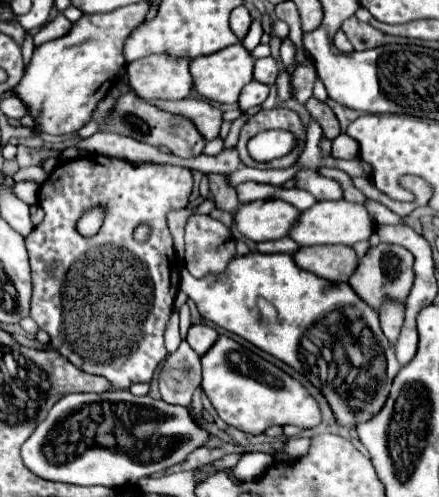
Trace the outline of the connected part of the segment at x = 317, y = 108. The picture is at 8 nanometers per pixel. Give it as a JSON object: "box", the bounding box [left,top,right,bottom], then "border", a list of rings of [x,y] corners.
{"box":[305,98,341,140],"border":[[[309,98],[307,104],[305,104],[305,108],[307,108],[307,112],[309,112],[309,114],[311,114],[319,124],[321,124],[323,134],[325,134],[327,138],[333,140],[335,136],[341,134],[339,122],[337,122],[333,110],[331,110],[325,102],[321,102],[321,100],[317,100],[317,98]]]}

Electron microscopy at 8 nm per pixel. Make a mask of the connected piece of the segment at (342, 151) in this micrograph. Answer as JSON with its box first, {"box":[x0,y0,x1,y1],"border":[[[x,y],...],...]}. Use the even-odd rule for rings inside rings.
{"box":[333,134,359,160],"border":[[[341,134],[339,138],[333,140],[333,158],[341,158],[341,160],[351,160],[359,156],[359,144],[349,138],[347,134]]]}

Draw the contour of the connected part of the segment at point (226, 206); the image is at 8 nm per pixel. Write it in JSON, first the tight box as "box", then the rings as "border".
{"box":[209,174,239,212],"border":[[[209,174],[209,188],[213,194],[213,202],[215,208],[225,210],[225,212],[235,212],[235,208],[239,206],[235,188],[229,188],[225,182],[225,176],[221,174]]]}

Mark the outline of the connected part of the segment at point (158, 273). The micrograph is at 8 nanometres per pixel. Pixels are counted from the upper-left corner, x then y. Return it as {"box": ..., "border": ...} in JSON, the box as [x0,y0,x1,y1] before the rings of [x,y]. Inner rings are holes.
{"box":[25,154,193,390],"border":[[[101,154],[97,156],[97,164],[91,156],[61,162],[39,188],[39,204],[45,210],[45,218],[25,238],[33,276],[31,318],[51,336],[53,350],[83,372],[107,378],[113,388],[127,390],[135,382],[151,382],[157,366],[167,358],[163,334],[179,290],[179,270],[165,216],[189,204],[191,188],[193,176],[189,168],[159,164],[135,166],[127,160]],[[97,204],[107,208],[101,232],[93,238],[83,238],[75,230],[75,222],[83,210]],[[139,224],[151,228],[153,242],[137,242],[133,238],[133,230]]]}

